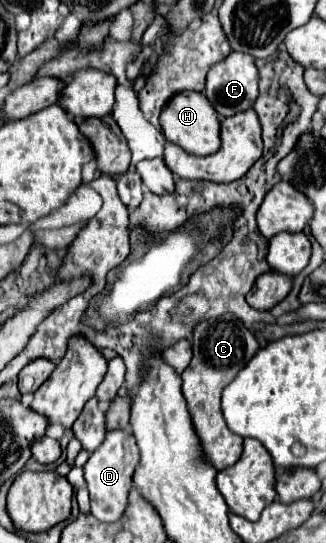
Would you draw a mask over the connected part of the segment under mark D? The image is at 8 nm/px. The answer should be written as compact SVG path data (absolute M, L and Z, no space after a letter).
M110 430L104 442L90 454L84 464L84 480L90 490L90 512L100 522L116 522L128 504L128 492L132 486L132 474L138 464L138 446L132 430Z

